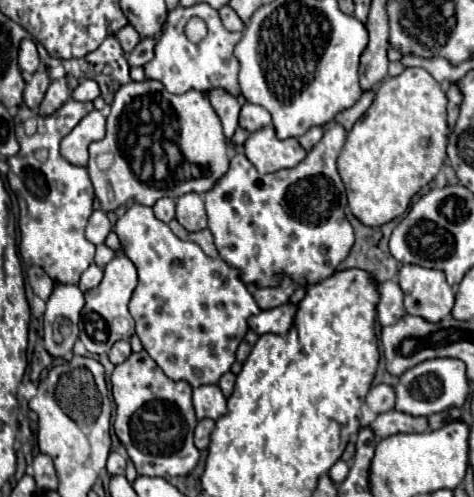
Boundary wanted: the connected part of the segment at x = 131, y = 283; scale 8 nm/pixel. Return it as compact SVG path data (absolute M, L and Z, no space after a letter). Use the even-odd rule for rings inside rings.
M117 256L105 266L103 282L97 288L85 292L85 308L81 312L79 340L85 344L85 348L91 354L97 354L97 356L107 354L117 340L123 340L123 338L127 340L129 336L133 336L133 332L135 332L133 330L133 318L131 318L127 306L129 306L129 300L131 300L135 288L137 288L137 270L135 270L135 266L131 264L131 260L127 256ZM119 320L125 320L131 326L125 334L121 334L121 330L119 330Z

